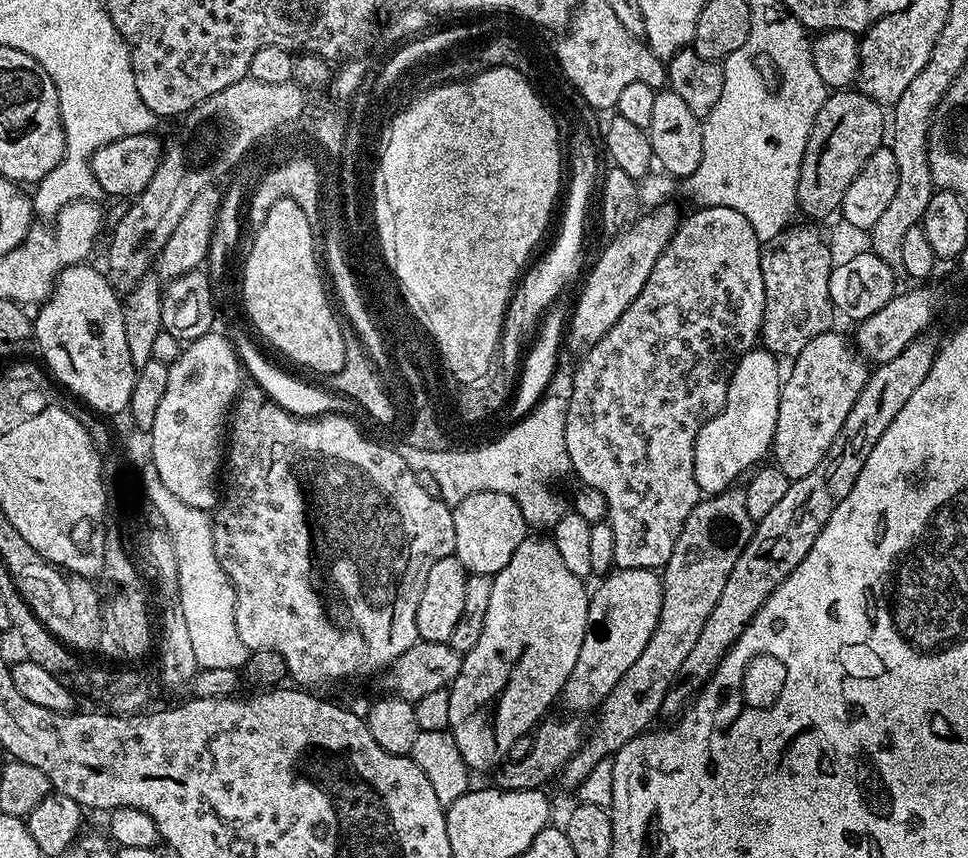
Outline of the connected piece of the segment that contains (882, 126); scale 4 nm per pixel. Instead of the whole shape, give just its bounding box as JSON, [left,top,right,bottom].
[796,90,886,220]

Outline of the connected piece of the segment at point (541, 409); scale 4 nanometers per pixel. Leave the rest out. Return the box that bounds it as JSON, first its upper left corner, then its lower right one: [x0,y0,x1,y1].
[403,395,572,530]

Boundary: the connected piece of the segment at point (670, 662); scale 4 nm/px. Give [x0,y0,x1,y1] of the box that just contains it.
[558,486,754,790]

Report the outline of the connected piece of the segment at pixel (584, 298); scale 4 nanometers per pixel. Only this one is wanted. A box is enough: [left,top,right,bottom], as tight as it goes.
[566,202,682,354]

